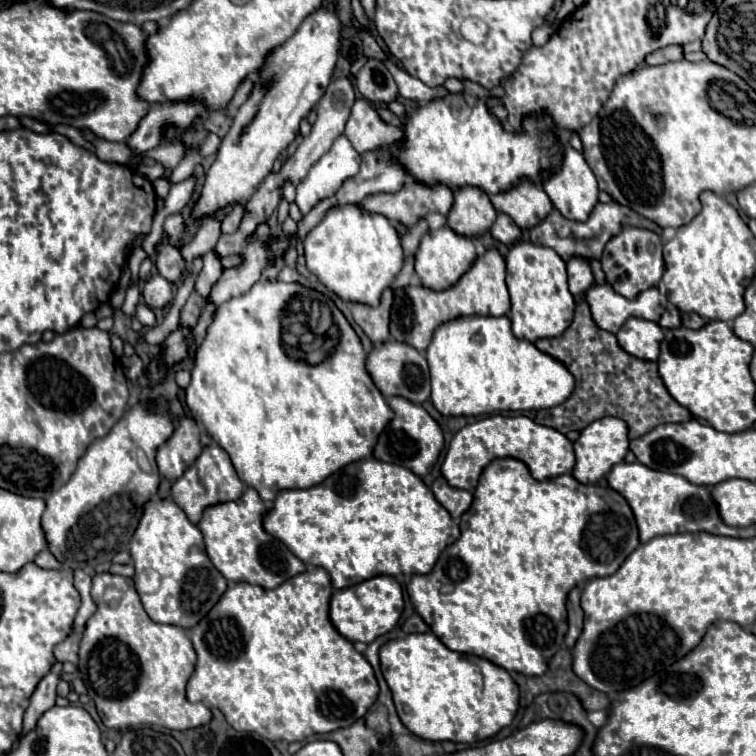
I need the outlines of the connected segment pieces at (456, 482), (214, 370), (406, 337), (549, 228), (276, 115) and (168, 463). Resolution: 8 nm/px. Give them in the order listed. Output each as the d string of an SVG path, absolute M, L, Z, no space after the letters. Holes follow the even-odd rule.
M493 414L493 416L487 416L483 420L477 420L475 424L461 428L453 436L449 450L445 454L445 460L443 460L441 472L451 486L473 492L477 488L477 482L479 482L483 468L491 460L507 458L507 456L523 460L537 480L547 480L547 478L571 474L571 470L575 466L573 442L565 434L557 432L555 428L541 426L527 416Z
M261 280L261 282L257 282L255 286L252 286L251 290L247 292L247 294L243 294L239 297L232 298L228 302L225 302L217 307L217 314L215 314L215 320L213 320L213 324L209 326L209 330L207 330L207 338L203 340L203 344L199 346L199 350L197 350L197 360L194 361L194 366L191 370L191 384L187 386L185 389L185 401L186 405L190 410L191 416L195 418L195 420L199 420L199 422L203 422L203 426L205 426L205 430L211 434L211 438L229 454L229 458L231 458L231 462L233 462L233 466L235 466L235 472L239 474L239 480L243 480L247 486L251 486L251 488L255 488L257 492L259 492L259 496L265 500L265 502L271 502L275 496L277 496L277 488L279 490L287 490L287 488L311 488L311 486L315 486L315 484L319 484L319 482L323 482L327 476L331 476L333 472L337 472L339 468L343 468L343 466L347 466L347 464L351 464L351 462L357 462L357 460L363 460L363 458L367 458L367 456L371 456L371 452L373 452L373 446L375 446L375 442L377 442L377 438L379 438L379 434L383 432L383 428L391 422L391 418L393 418L393 410L385 404L385 400L383 400L383 396L379 394L379 390L377 390L377 386L371 382L371 376L367 374L367 370L365 370L365 350L363 350L363 346L361 346L361 340L359 340L359 336L355 334L355 330L349 326L349 322L345 320L345 316L341 314L341 310L329 300L329 298L325 298L321 292L315 292L315 290L311 290L311 288L305 288L305 286L301 286L301 284L285 284L285 282L277 282L277 280L273 280L273 282L267 282L267 280ZM299 298L299 302L309 302L309 312L323 312L325 316L331 316L331 326L329 326L329 330L325 332L325 334L321 334L319 338L323 340L323 348L329 348L329 350L333 350L333 354L329 354L327 358L323 358L319 364L309 364L307 360L305 360L305 354L301 352L301 350L297 350L295 348L295 344L293 346L282 346L282 325L281 318L282 312L285 312L285 308L287 308L287 302L291 302L291 300L297 300ZM243 398L253 398L253 404L245 404L243 402Z
M491 248L479 256L471 270L461 276L461 280L441 292L435 292L425 286L405 286L395 290L395 302L391 310L391 336L397 342L407 342L419 352L425 352L433 330L443 322L449 322L459 316L505 316L509 312L509 292L505 286L505 260Z
M599 202L599 204L593 208L593 212L591 212L591 216L589 216L587 222L567 220L565 216L561 216L559 210L553 208L551 214L549 214L541 224L537 224L537 226L533 226L533 228L529 230L529 234L531 234L531 242L533 242L533 244L541 244L541 246L553 248L565 262L567 262L569 258L575 258L575 256L577 256L577 258L587 258L587 260L599 260L601 254L603 254L605 244L607 244L613 236L617 236L623 226L647 228L647 230L655 232L655 234L659 234L659 236L661 236L661 232L663 232L663 228L659 228L655 222L643 218L641 214L637 216L631 208L627 208L627 206L619 204L619 202L607 202L607 204L601 204L601 202Z
M321 6L301 22L301 26L295 30L295 34L289 40L285 40L281 46L273 48L265 56L263 66L253 74L253 90L249 98L245 100L245 104L237 110L229 134L221 140L217 160L207 172L201 198L193 210L195 216L203 216L203 214L215 216L217 210L229 206L231 202L247 202L251 198L251 194L259 188L259 184L269 176L279 152L297 138L301 120L315 108L315 104L325 94L333 76L333 68L337 64L339 44L341 44L339 40L341 40L341 22L339 22L337 10L333 6L327 6L327 8Z
M183 418L179 426L175 428L173 436L157 450L157 466L159 472L167 480L177 480L183 476L187 466L195 462L195 458L201 454L201 442L199 442L199 428L195 420Z

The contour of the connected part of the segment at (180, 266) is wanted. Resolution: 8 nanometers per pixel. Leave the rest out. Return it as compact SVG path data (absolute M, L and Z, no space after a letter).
M171 244L161 246L161 250L157 254L157 270L163 278L167 278L169 282L179 282L185 266L187 264L177 246L171 246Z

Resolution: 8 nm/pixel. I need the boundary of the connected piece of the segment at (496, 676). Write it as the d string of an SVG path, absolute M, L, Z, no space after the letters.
M433 632L409 634L405 638L387 642L381 648L381 670L393 692L393 702L401 722L407 726L409 732L423 740L431 742L451 740L473 744L509 726L519 708L519 686L513 682L505 668L473 654L453 652Z

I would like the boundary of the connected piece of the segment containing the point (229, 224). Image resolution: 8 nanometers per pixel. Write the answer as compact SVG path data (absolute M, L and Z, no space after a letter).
M236 205L229 216L223 221L221 225L221 233L227 234L235 232L240 226L245 211L246 209L243 208L243 205Z

